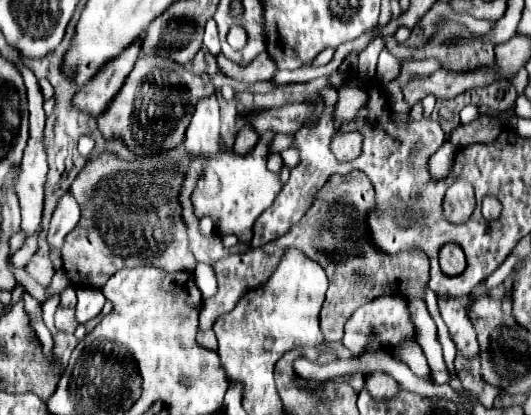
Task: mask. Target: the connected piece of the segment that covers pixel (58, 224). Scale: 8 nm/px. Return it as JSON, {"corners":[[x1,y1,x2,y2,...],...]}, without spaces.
{"corners":[[64,193,56,203,56,209,50,219,50,231,48,231,48,243,54,247,50,259,56,269,62,269,62,259,60,259,62,241,76,227,78,219,80,219,80,205,70,193]]}

